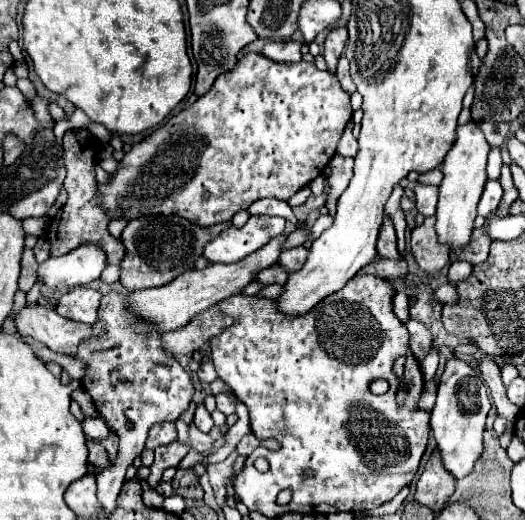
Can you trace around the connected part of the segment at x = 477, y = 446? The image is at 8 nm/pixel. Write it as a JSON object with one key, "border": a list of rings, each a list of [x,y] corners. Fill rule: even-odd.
{"border":[[[450,359],[444,367],[444,373],[438,383],[438,397],[436,405],[432,409],[430,429],[436,437],[438,449],[442,453],[444,467],[454,477],[464,477],[472,471],[474,461],[482,455],[482,433],[484,433],[484,421],[490,411],[488,391],[482,379],[468,379],[474,377],[474,369],[460,359]]]}

